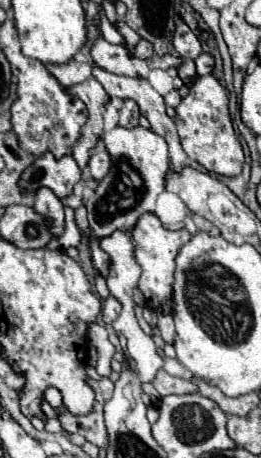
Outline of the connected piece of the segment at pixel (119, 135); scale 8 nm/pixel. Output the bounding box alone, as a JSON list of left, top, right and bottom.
[85,128,169,278]

